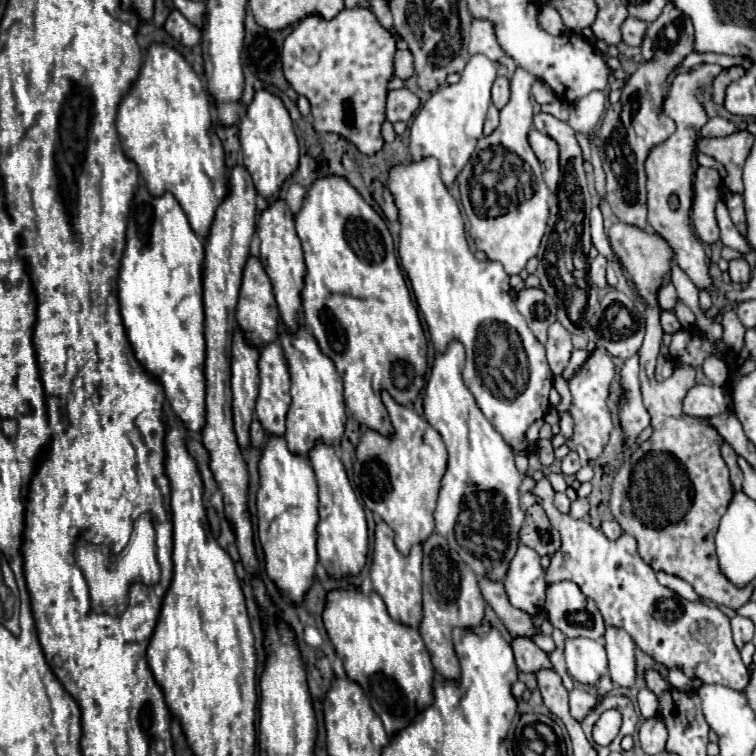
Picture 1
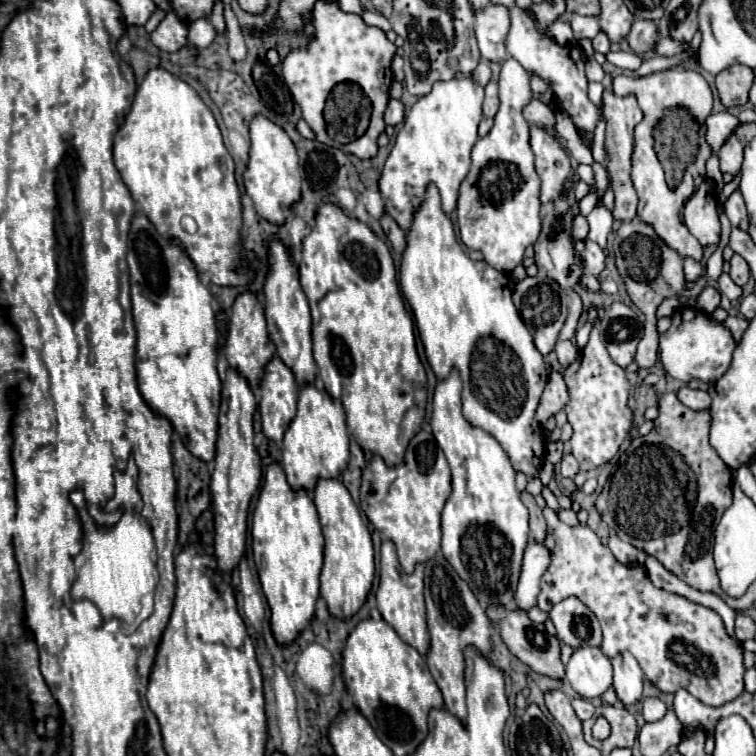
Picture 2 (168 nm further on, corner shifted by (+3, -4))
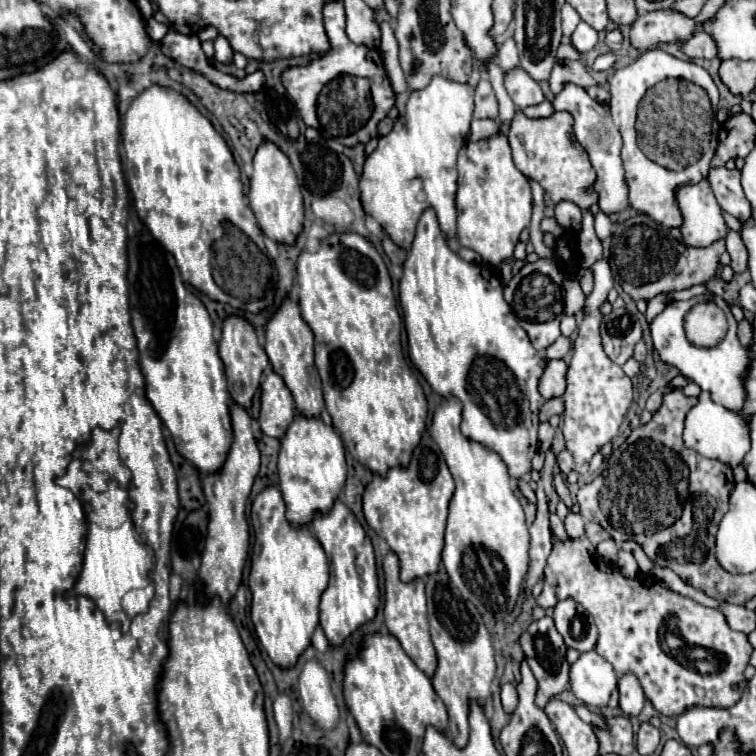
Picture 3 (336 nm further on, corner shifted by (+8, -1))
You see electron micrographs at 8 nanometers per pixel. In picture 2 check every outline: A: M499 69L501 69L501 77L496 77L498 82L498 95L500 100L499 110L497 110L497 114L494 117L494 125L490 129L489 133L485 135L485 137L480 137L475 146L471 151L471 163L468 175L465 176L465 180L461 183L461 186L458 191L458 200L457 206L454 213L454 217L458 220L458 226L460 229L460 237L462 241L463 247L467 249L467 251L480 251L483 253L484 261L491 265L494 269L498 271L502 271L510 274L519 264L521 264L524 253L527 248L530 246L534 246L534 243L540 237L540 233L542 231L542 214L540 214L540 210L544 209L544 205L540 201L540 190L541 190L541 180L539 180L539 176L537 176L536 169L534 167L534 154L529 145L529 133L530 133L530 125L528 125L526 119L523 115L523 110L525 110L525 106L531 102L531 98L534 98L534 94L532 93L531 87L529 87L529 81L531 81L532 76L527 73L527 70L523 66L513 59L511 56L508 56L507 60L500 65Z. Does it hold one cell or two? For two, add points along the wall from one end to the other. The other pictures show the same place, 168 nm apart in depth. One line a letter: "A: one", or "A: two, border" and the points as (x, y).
A: one

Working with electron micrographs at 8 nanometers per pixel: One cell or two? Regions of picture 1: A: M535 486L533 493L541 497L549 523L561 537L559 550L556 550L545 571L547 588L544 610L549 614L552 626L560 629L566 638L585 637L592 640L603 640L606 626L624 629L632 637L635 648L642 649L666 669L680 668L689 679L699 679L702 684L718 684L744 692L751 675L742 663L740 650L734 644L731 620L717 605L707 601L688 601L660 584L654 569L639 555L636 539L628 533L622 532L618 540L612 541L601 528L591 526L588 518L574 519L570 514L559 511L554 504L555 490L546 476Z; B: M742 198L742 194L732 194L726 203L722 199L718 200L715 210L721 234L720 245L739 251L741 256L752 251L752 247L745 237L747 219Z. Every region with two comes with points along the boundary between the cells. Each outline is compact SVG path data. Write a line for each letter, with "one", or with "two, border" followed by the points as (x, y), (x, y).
A: two, border (547, 584), (564, 579), (571, 580), (593, 602), (605, 626)
B: two, border (725, 203), (731, 222), (744, 236)

